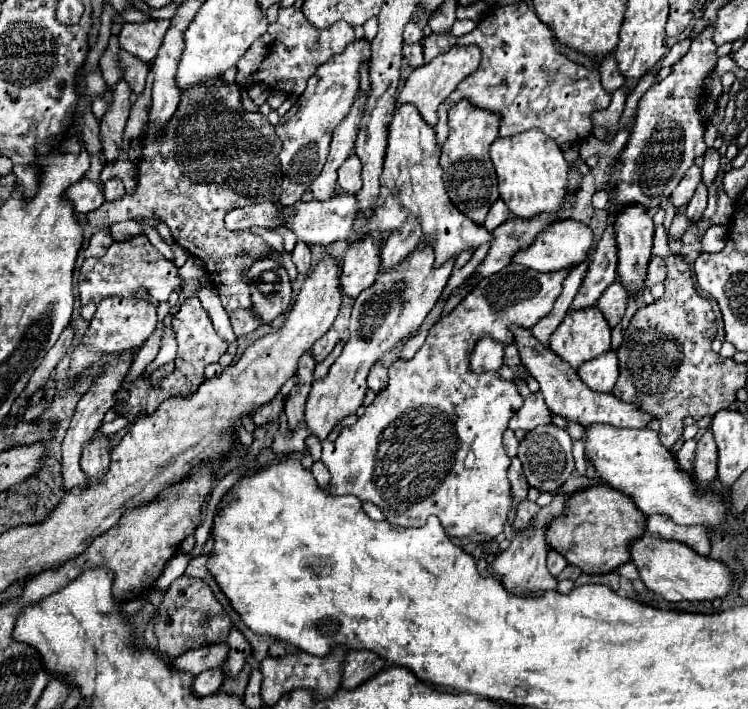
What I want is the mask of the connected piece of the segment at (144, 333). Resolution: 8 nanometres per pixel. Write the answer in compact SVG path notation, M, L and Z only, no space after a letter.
M104 298L98 304L98 310L94 312L90 326L86 330L86 334L82 336L80 344L74 348L72 352L72 360L70 360L70 368L68 368L68 376L66 376L66 386L72 388L80 382L80 378L84 374L88 374L88 370L98 364L106 354L116 354L134 346L142 346L146 342L146 338L154 332L156 326L156 306L150 302L142 302L142 300L126 300L126 298Z

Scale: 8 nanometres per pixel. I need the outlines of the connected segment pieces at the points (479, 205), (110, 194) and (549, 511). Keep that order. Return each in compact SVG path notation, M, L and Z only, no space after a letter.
M460 100L454 108L448 112L448 124L450 124L450 136L446 144L442 146L440 166L444 176L444 186L448 190L450 200L454 206L468 216L476 224L484 224L484 218L490 210L490 206L500 198L498 194L498 180L496 172L490 160L490 144L498 138L500 128L500 114L492 110L484 110L474 106L470 100Z
M112 178L108 182L104 182L104 196L106 200L118 200L124 196L124 182L120 178Z
M558 494L554 496L552 504L544 506L540 510L540 514L536 516L536 524L532 530L526 532L514 532L510 524L504 526L504 534L510 540L510 546L494 558L492 566L494 572L500 574L500 582L504 584L504 588L508 588L510 592L514 592L516 596L524 596L526 592L540 592L540 590L554 590L556 588L556 578L550 576L548 568L546 568L546 554L548 554L548 544L544 540L544 532L546 532L546 524L552 520L552 516L560 516L564 512L564 500L570 498L570 494Z

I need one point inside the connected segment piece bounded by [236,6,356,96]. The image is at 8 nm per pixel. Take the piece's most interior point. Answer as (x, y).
(288, 54)

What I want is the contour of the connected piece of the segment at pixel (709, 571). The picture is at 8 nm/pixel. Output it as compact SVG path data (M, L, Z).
M644 532L640 538L630 542L630 556L644 586L666 602L714 600L726 596L726 592L732 588L732 574L722 562L698 556L692 548L676 540L662 540L656 534Z

